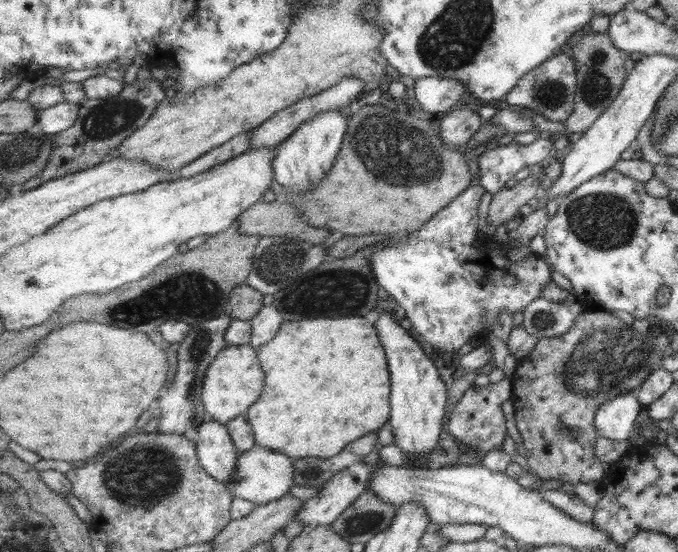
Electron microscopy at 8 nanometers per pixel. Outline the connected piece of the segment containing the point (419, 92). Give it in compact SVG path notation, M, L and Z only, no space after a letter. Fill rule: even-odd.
M423 77L415 80L413 96L418 104L431 113L445 113L458 107L459 98L468 86L457 79Z

